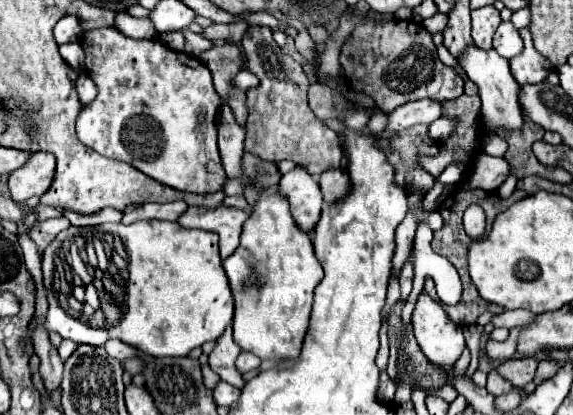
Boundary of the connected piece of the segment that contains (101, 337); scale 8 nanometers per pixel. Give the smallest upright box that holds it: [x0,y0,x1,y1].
[43,220,233,356]

